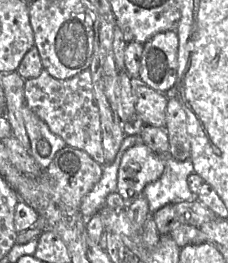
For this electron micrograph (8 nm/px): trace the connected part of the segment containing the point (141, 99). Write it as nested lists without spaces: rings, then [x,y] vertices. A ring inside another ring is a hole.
[[[140,81],[136,82],[135,94],[137,96],[136,111],[144,124],[166,128],[169,100],[166,94]]]

